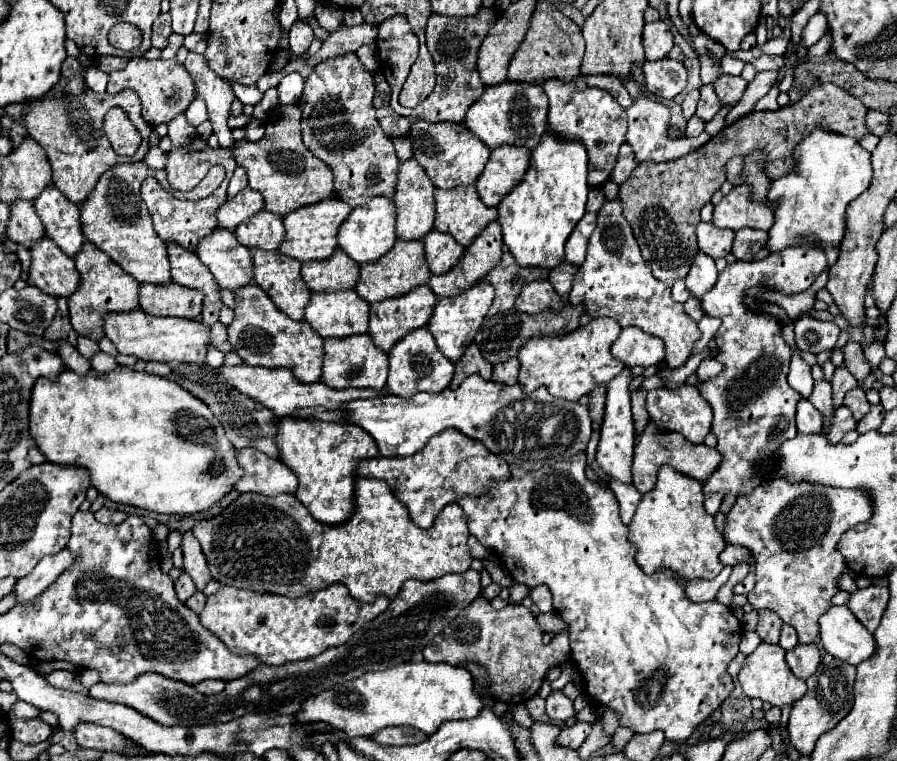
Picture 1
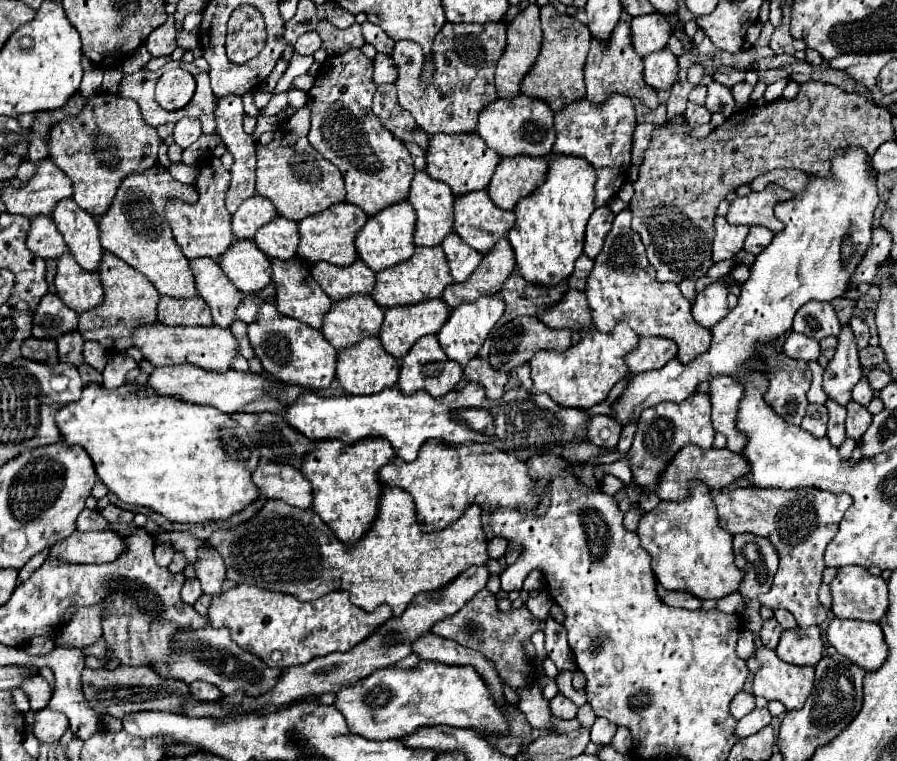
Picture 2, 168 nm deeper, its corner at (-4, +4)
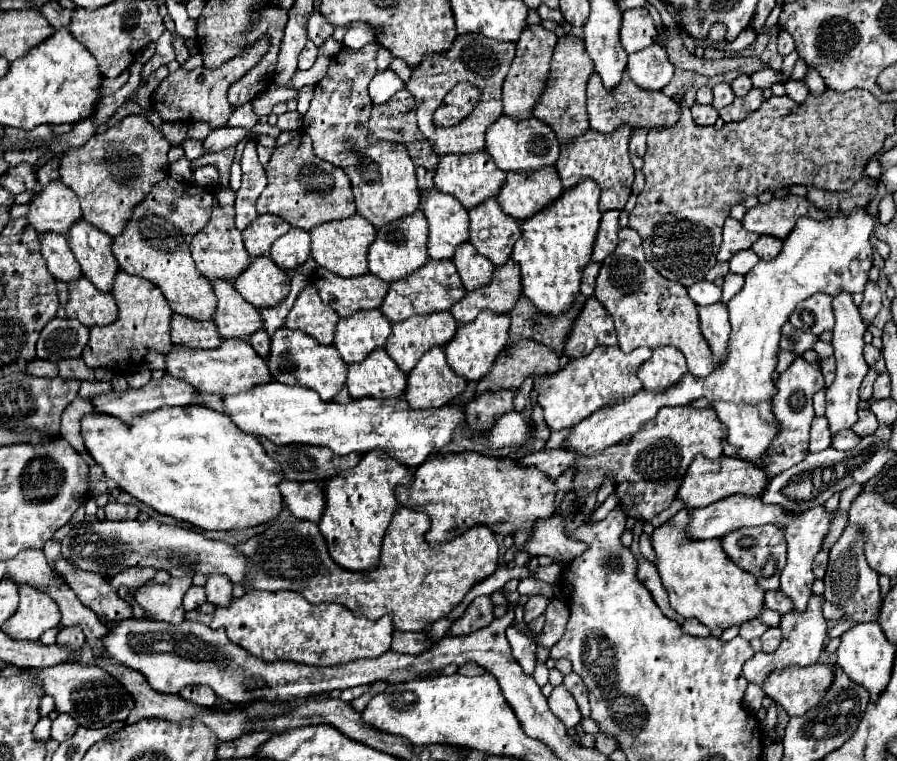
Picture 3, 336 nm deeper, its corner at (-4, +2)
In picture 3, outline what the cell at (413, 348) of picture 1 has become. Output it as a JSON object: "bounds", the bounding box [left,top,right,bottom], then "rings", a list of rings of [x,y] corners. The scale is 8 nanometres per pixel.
{"bounds":[405,347,467,409],"rings":[[[431,347],[421,359],[419,363],[411,369],[411,373],[407,375],[407,387],[405,387],[405,401],[415,407],[415,409],[429,409],[429,407],[441,407],[451,403],[459,393],[465,391],[467,379],[457,375],[445,361],[445,353],[443,347]]]}

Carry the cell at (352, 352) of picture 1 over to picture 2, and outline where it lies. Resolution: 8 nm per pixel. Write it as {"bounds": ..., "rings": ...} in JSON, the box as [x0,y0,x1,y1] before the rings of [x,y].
{"bounds":[337,337,399,395],"rings":[[[369,337],[369,339],[363,339],[361,343],[357,343],[355,347],[349,347],[345,351],[339,353],[339,361],[337,361],[337,381],[341,383],[341,387],[347,391],[347,393],[353,393],[353,395],[365,395],[365,393],[379,393],[383,391],[385,387],[391,387],[397,383],[399,379],[399,359],[389,355],[379,337]]]}

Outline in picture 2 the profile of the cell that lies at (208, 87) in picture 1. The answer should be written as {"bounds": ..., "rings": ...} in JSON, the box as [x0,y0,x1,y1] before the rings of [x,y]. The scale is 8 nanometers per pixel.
{"bounds":[215,95,255,213],"rings":[[[227,95],[227,97],[221,97],[219,99],[219,107],[215,111],[215,119],[217,119],[217,135],[223,139],[225,147],[229,149],[229,153],[233,155],[235,163],[233,163],[233,169],[231,169],[231,187],[227,191],[227,209],[229,213],[235,213],[237,207],[255,195],[255,139],[251,135],[247,135],[243,131],[243,117],[245,117],[245,111],[243,111],[243,101],[241,97],[237,95]]]}

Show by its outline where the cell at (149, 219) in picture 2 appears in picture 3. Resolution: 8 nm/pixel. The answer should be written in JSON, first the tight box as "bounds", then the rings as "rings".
{"bounds":[113,177,215,319],"rings":[[[165,177],[155,183],[151,193],[133,207],[121,235],[113,237],[113,255],[123,271],[155,283],[175,313],[193,319],[211,319],[215,311],[215,293],[211,281],[201,275],[189,253],[191,237],[209,221],[213,195],[207,189],[187,181]]]}

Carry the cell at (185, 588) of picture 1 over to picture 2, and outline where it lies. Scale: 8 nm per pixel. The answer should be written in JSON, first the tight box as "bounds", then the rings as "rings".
{"bounds":[181,579,201,605],"rings":[[[187,579],[185,581],[185,585],[183,585],[183,591],[181,591],[181,599],[185,601],[185,603],[189,603],[189,605],[193,605],[199,597],[201,597],[201,585],[199,585],[199,581],[197,579]]]}

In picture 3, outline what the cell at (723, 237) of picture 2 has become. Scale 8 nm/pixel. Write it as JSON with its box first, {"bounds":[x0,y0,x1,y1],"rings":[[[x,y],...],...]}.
{"bounds":[717,217,759,261],"rings":[[[729,217],[723,227],[723,243],[717,253],[717,261],[729,261],[733,257],[733,253],[737,253],[741,249],[749,249],[753,245],[753,241],[757,241],[757,237],[759,237],[757,233],[745,231],[739,221]]]}

